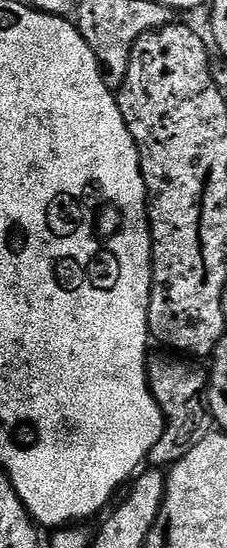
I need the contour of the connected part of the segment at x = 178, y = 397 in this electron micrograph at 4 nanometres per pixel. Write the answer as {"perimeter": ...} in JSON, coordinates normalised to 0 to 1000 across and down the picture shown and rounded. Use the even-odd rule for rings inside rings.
{"perimeter":[[[687,642],[652,655],[652,704],[722,759],[722,792],[661,823],[648,847],[670,852],[753,852],[784,845],[784,838],[819,838],[819,828],[855,823],[855,816],[872,816],[872,808],[890,808],[921,788],[899,777],[907,754],[885,745],[890,719],[907,710],[907,681],[863,668],[877,664],[771,642]],[[877,739],[885,748],[863,746]]]}

